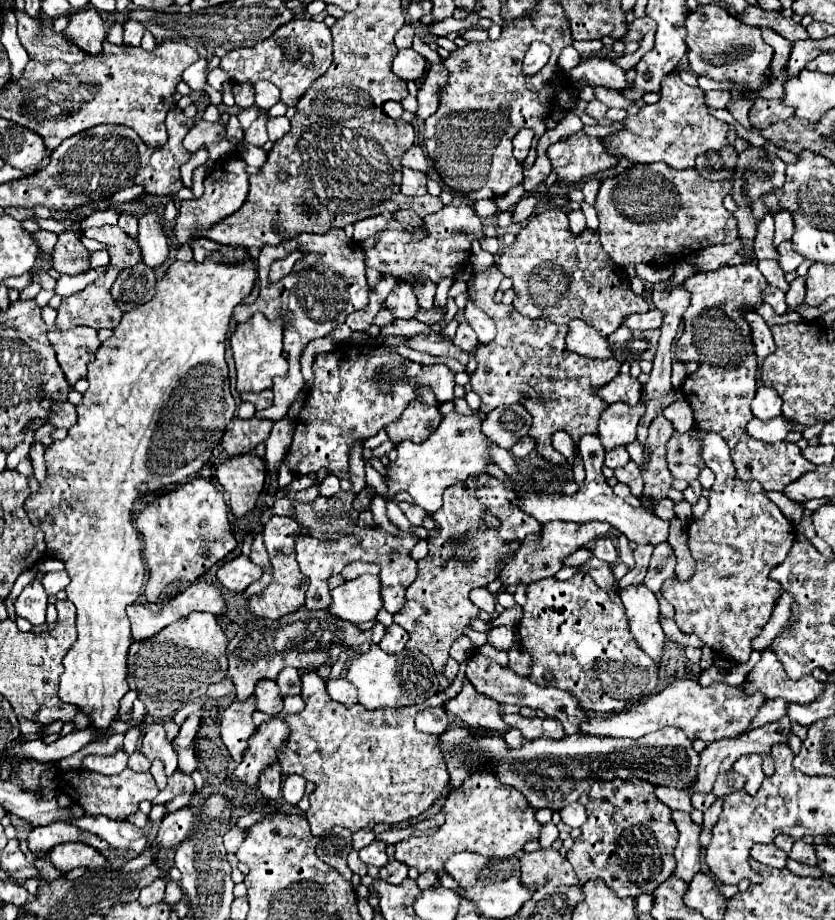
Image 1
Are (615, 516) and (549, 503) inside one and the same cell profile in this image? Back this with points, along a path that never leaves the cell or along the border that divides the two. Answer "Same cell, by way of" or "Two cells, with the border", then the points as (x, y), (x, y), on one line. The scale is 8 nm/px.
Same cell, by way of (581, 504)

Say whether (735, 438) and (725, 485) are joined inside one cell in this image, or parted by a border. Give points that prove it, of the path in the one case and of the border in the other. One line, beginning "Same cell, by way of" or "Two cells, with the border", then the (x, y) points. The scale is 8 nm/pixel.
Two cells, with the border (709, 432), (720, 434), (726, 441), (733, 460), (733, 469), (736, 469), (736, 476), (741, 481), (755, 481)

